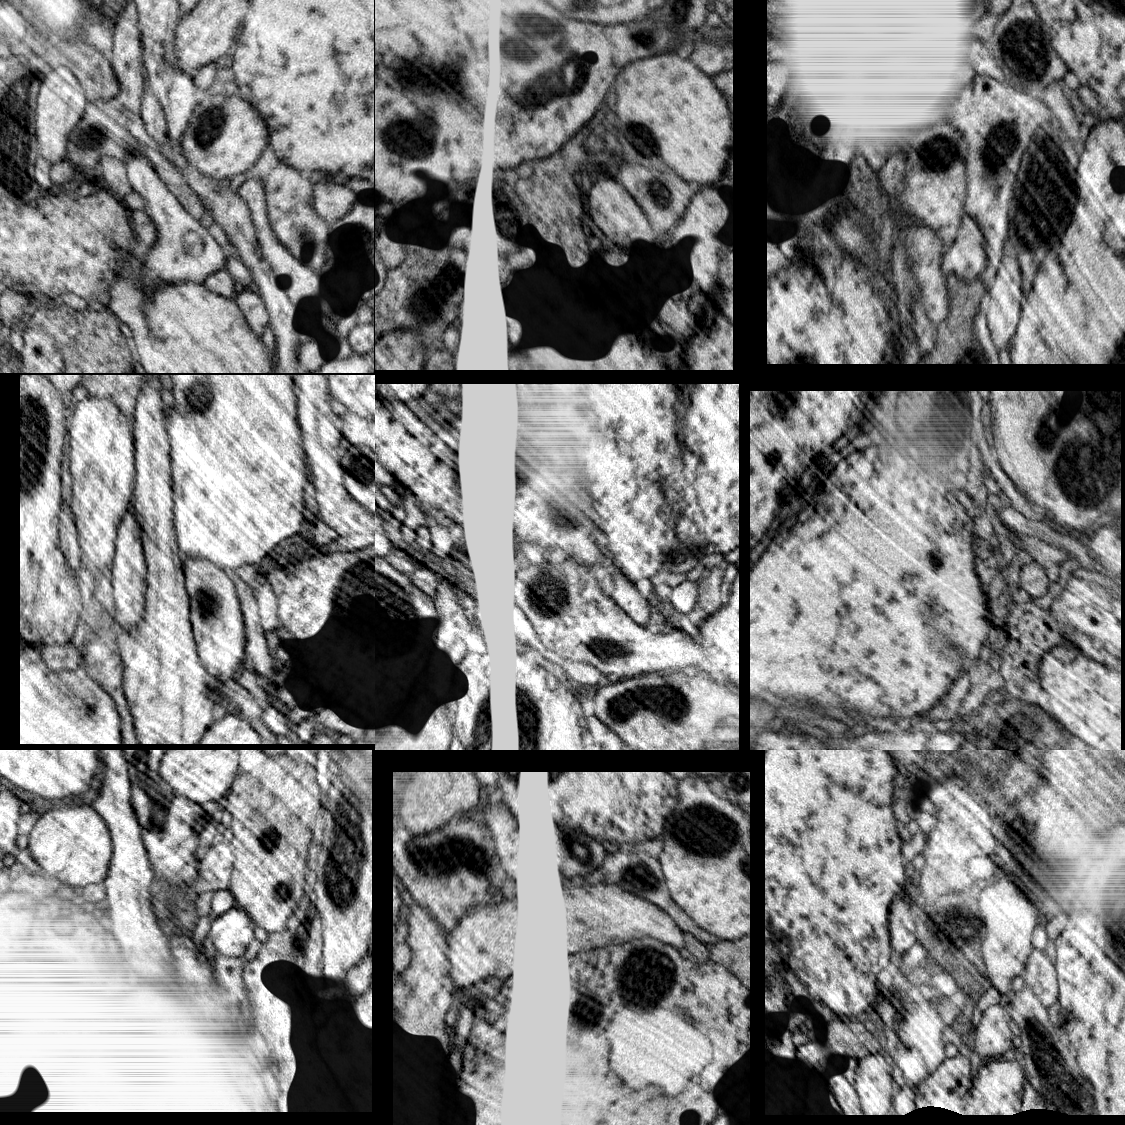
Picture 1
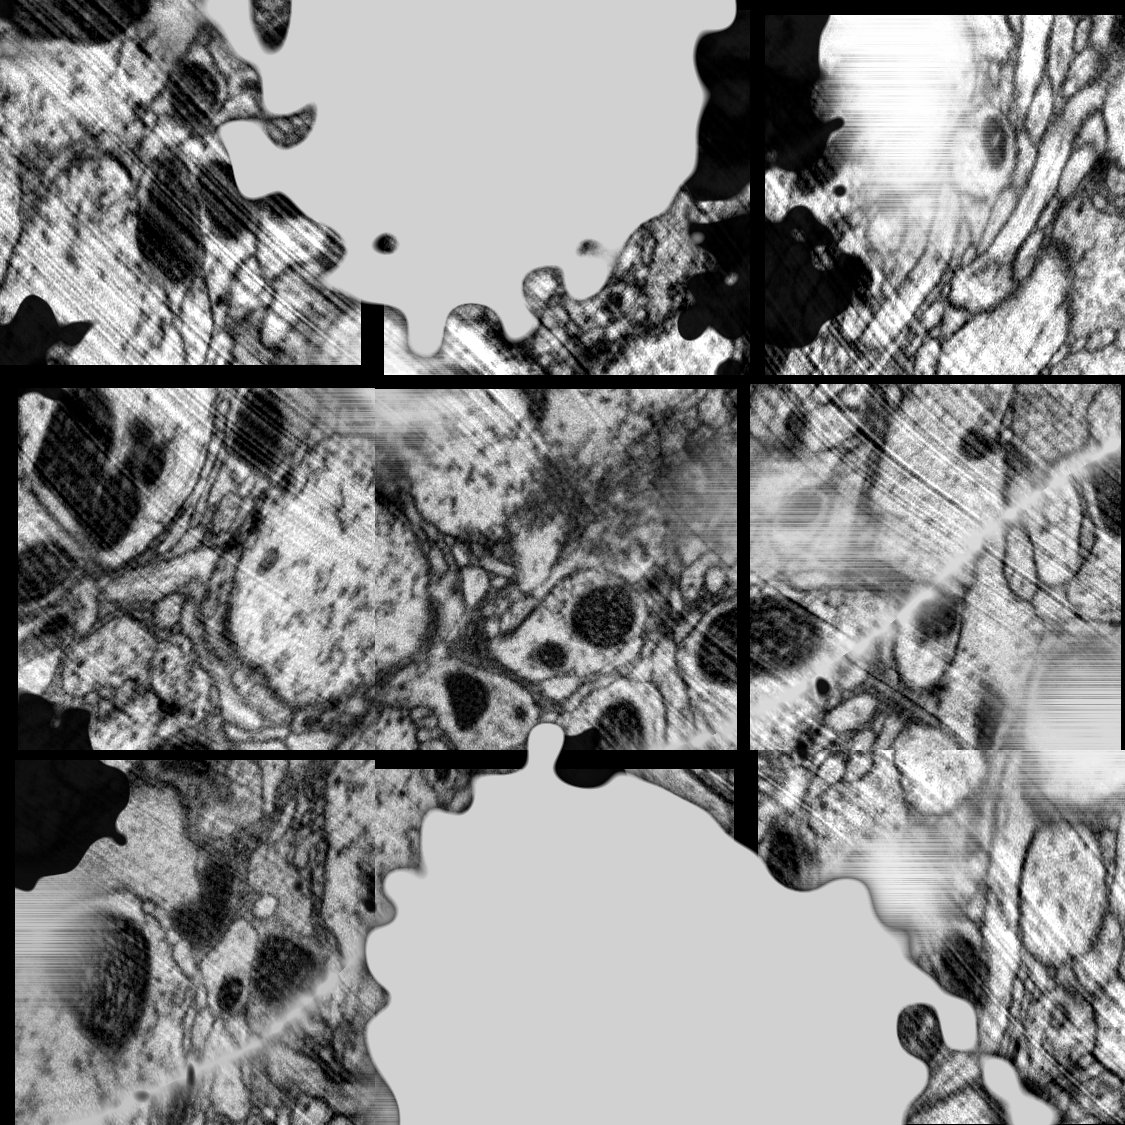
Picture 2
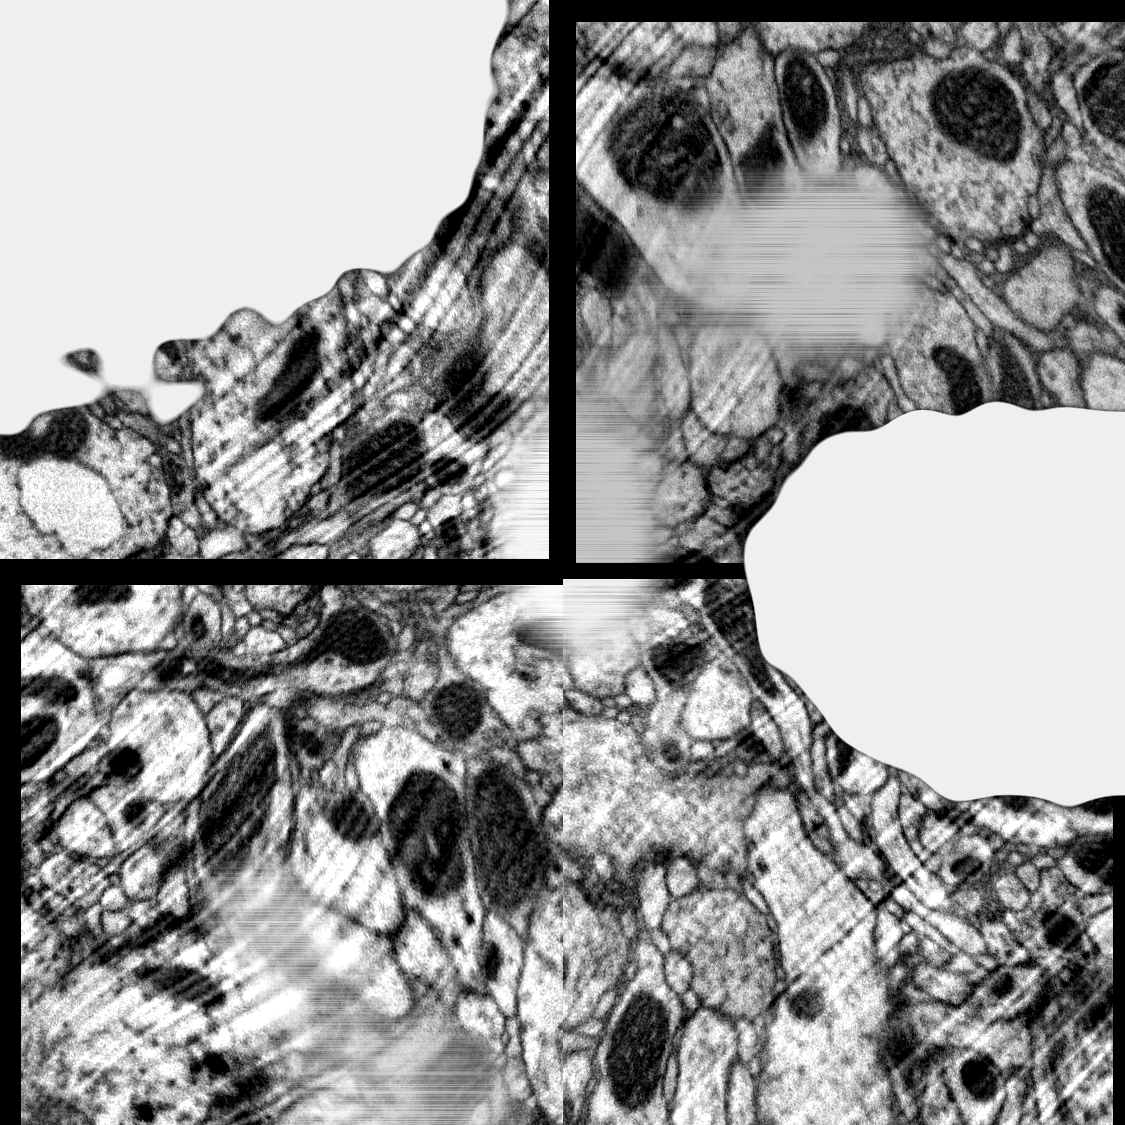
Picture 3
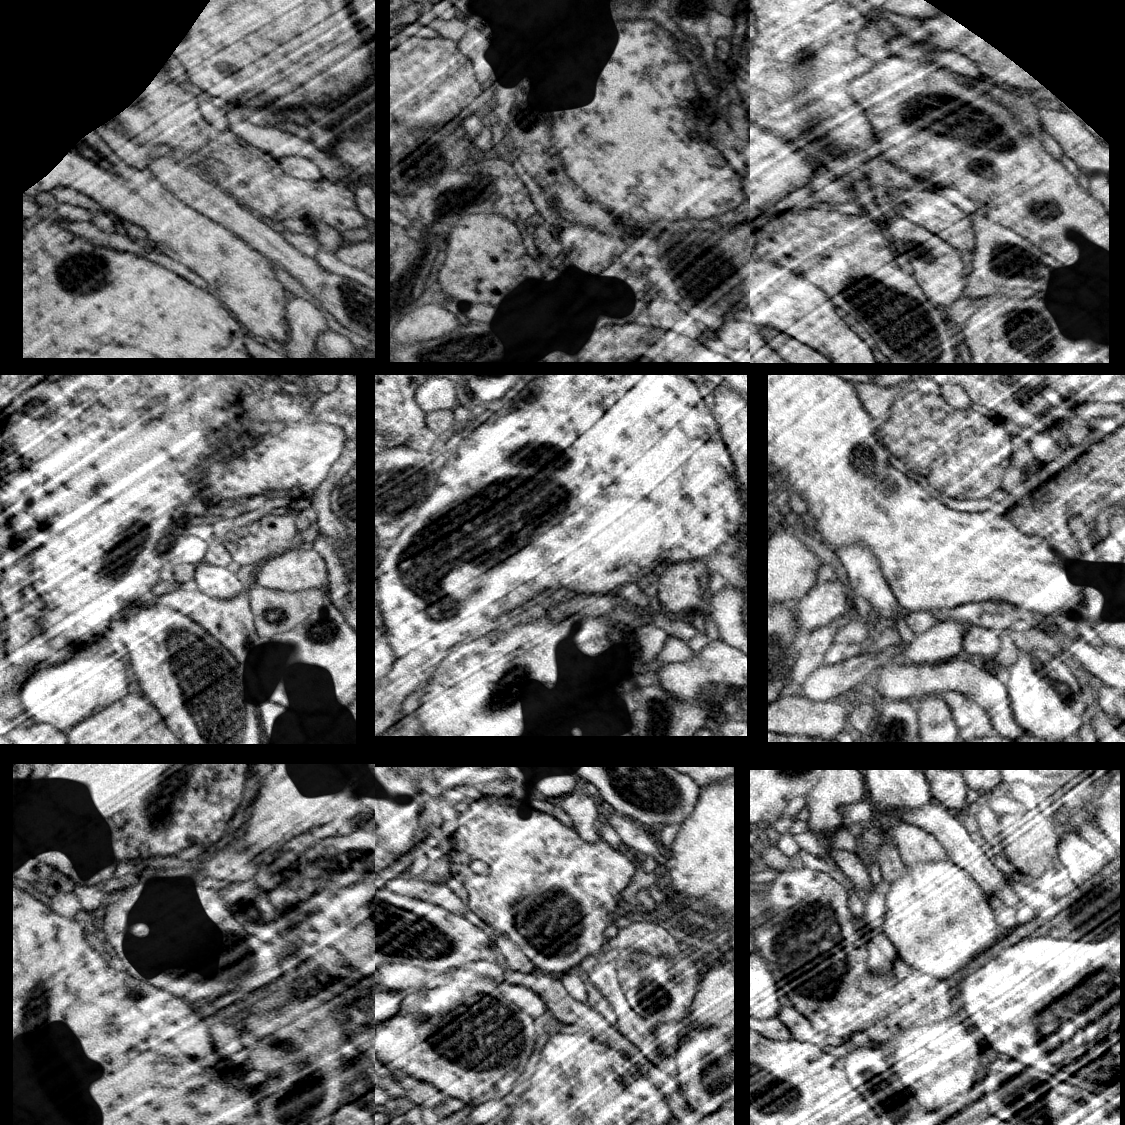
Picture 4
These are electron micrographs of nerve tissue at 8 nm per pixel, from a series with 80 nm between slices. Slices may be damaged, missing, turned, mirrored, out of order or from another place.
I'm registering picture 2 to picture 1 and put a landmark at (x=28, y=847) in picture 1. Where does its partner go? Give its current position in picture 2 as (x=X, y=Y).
(x=1102, y=887)

